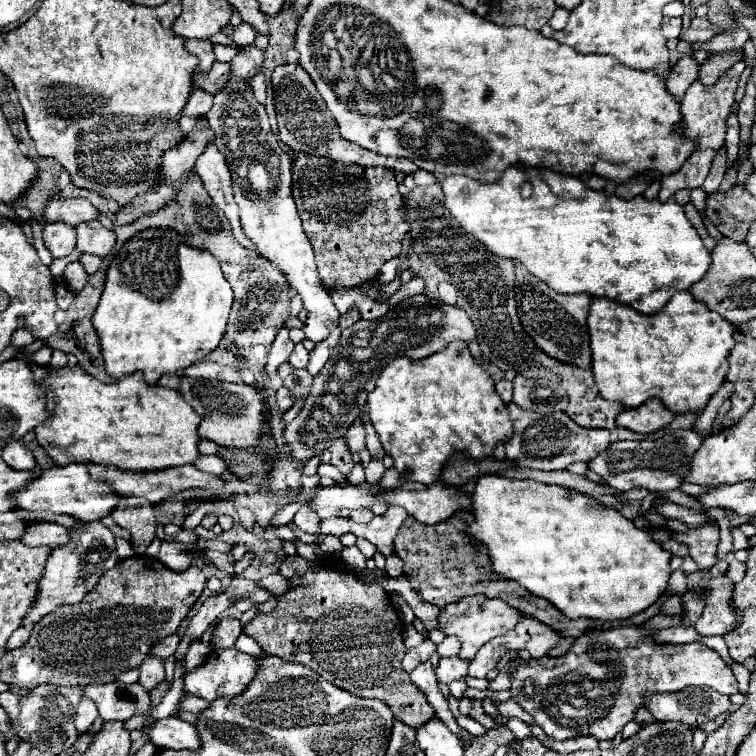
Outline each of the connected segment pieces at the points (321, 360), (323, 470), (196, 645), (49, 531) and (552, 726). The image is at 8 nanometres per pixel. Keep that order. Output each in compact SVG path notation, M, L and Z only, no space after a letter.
M336 328L336 330L332 330L332 334L330 334L326 340L322 340L320 344L316 344L314 352L310 354L310 374L312 374L312 376L316 376L316 374L320 372L320 368L326 364L330 352L332 352L334 346L340 342L340 334L342 334L342 330Z
M322 463L318 467L317 474L320 476L332 476L333 480L340 484L345 484L347 481L343 478L339 470L330 464Z
M192 642L188 654L186 654L186 662L184 662L184 674L188 674L188 670L192 670L192 666L200 666L200 662L204 662L204 658L208 658L208 654L212 652L212 648L204 642Z
M38 522L26 528L24 536L20 542L24 542L26 546L64 546L64 542L68 542L70 538L70 530L56 524L56 522Z
M616 626L616 628L606 628L606 630L596 630L596 632L584 632L582 636L578 636L574 640L574 644L570 646L570 650L560 656L560 658L552 658L548 664L540 666L540 664L524 664L524 666L518 666L518 670L514 672L512 676L512 700L516 700L528 714L534 716L536 724L554 740L568 740L568 738L576 738L576 736L594 736L596 740L612 740L616 734L620 734L624 730L624 726L634 720L634 714L638 708L642 708L642 696L652 696L652 694L662 694L662 692L680 692L684 690L686 686L710 686L714 690L718 690L720 694L736 694L738 692L738 682L732 674L732 668L726 666L722 662L722 658L718 656L718 652L706 648L704 644L660 644L654 640L652 636L652 630L646 630L646 628L640 628L640 626Z

